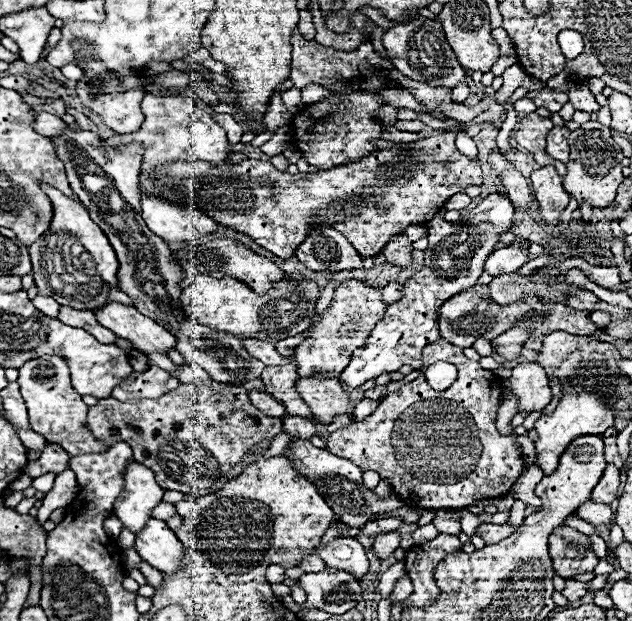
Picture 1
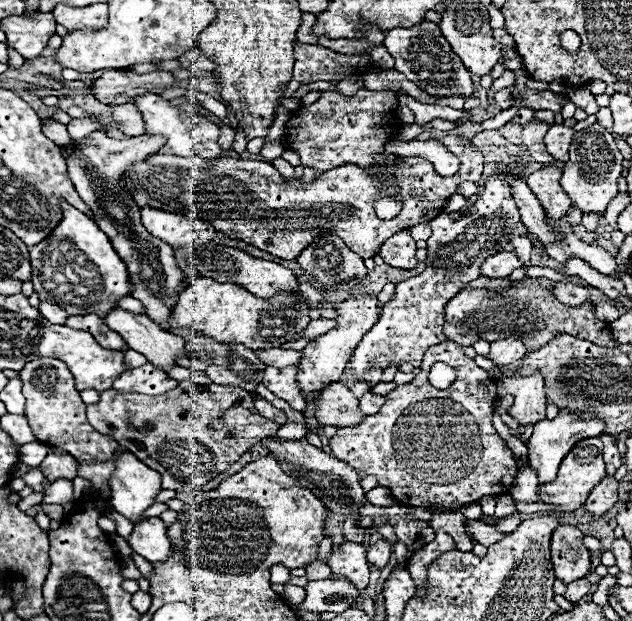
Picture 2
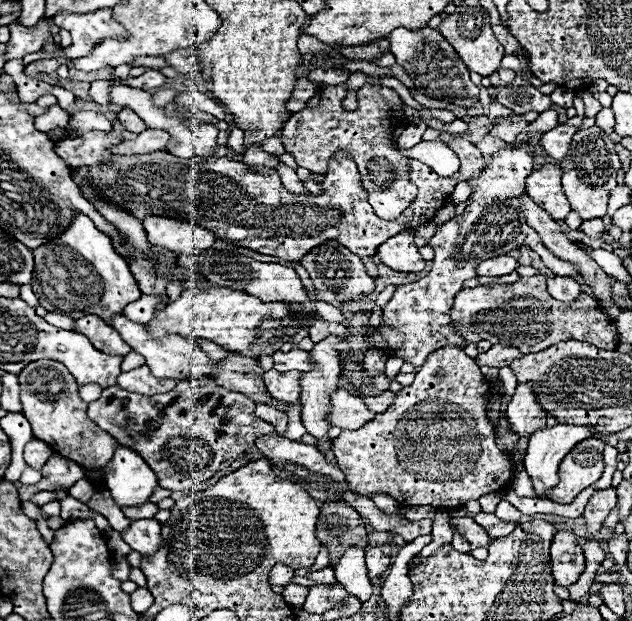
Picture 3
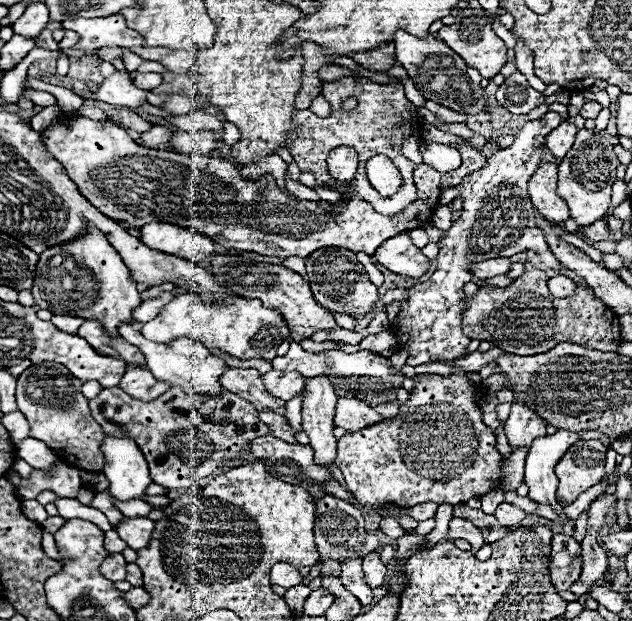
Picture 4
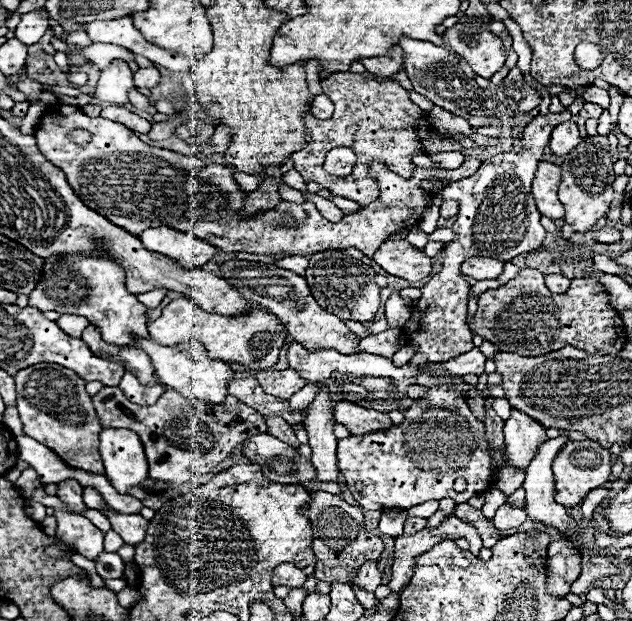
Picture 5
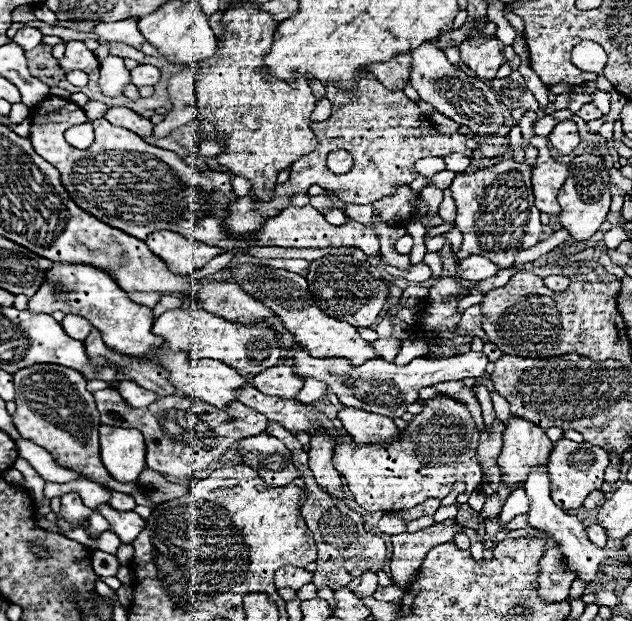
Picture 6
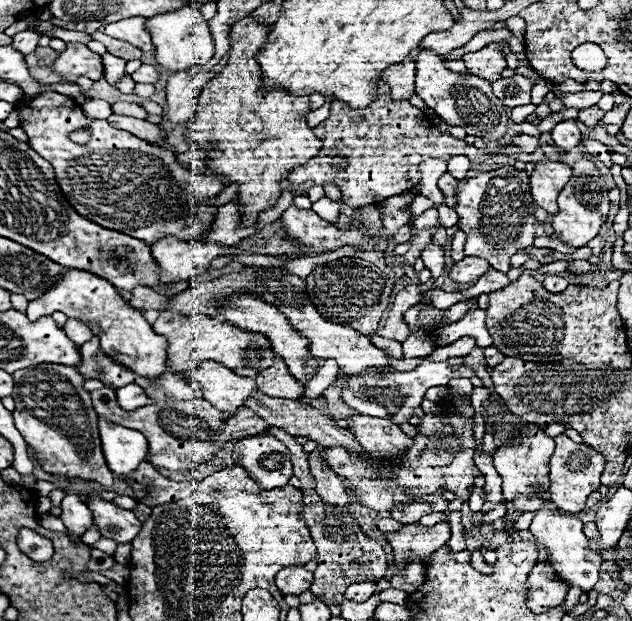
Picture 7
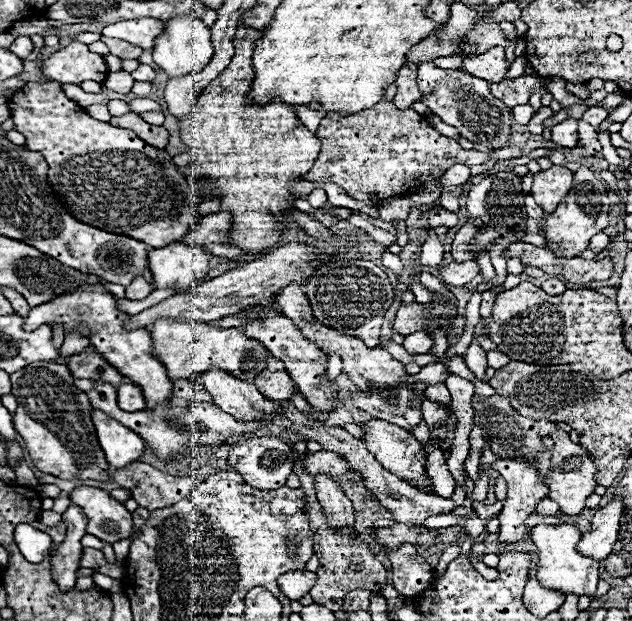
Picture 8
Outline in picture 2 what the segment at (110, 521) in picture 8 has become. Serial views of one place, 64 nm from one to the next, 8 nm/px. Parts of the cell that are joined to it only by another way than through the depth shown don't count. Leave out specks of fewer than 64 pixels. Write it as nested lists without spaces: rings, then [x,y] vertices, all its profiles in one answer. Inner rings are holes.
[[[148,518],[134,524],[128,544],[148,562],[164,562],[170,554],[170,542],[166,538],[166,524],[160,518]]]

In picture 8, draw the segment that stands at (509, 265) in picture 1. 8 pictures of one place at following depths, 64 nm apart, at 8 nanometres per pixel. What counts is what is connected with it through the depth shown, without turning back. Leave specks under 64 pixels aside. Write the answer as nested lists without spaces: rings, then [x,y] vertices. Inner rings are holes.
[[[468,260],[468,262],[464,262],[464,264],[452,262],[452,264],[442,266],[442,268],[438,270],[438,276],[440,276],[446,284],[460,288],[460,286],[468,284],[478,272],[480,272],[478,262],[476,262],[476,260]]]

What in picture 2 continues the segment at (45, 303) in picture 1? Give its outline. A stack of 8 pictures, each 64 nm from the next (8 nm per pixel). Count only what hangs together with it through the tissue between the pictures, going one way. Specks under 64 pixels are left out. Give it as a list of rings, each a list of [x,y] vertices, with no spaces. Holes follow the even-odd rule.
[[[40,302],[40,312],[48,318],[48,322],[54,322],[54,324],[66,324],[66,316],[68,316],[68,314],[66,314],[60,306]]]

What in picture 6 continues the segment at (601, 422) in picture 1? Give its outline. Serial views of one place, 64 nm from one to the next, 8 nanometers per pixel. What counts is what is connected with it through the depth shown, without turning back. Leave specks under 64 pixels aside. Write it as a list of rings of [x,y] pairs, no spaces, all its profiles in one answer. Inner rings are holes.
[[[534,468],[534,472],[530,472],[530,478],[524,484],[524,490],[526,490],[528,498],[532,500],[532,506],[530,506],[530,512],[528,512],[528,524],[556,542],[556,546],[560,548],[560,554],[564,556],[566,568],[576,572],[578,580],[582,580],[584,584],[592,584],[596,580],[600,564],[608,558],[606,550],[594,546],[588,540],[588,536],[584,532],[584,524],[578,516],[566,514],[562,508],[558,508],[552,502],[552,498],[550,498],[550,478],[548,478],[546,468]]]

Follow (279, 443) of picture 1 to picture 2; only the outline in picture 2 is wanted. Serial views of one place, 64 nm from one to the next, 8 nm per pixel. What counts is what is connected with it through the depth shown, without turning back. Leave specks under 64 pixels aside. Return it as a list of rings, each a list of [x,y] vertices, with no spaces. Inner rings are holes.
[[[286,424],[286,426],[282,426],[280,430],[278,430],[278,438],[284,438],[284,440],[300,440],[300,438],[304,438],[306,436],[306,428],[302,426],[302,424]]]

